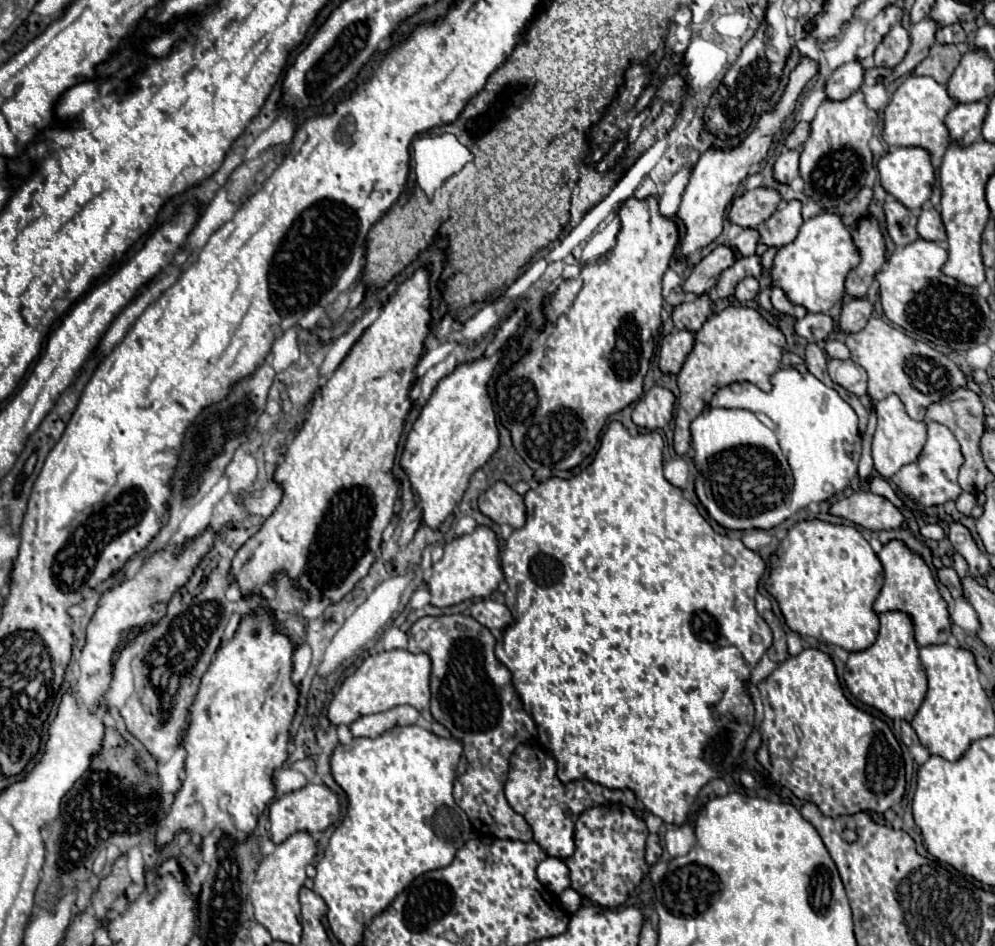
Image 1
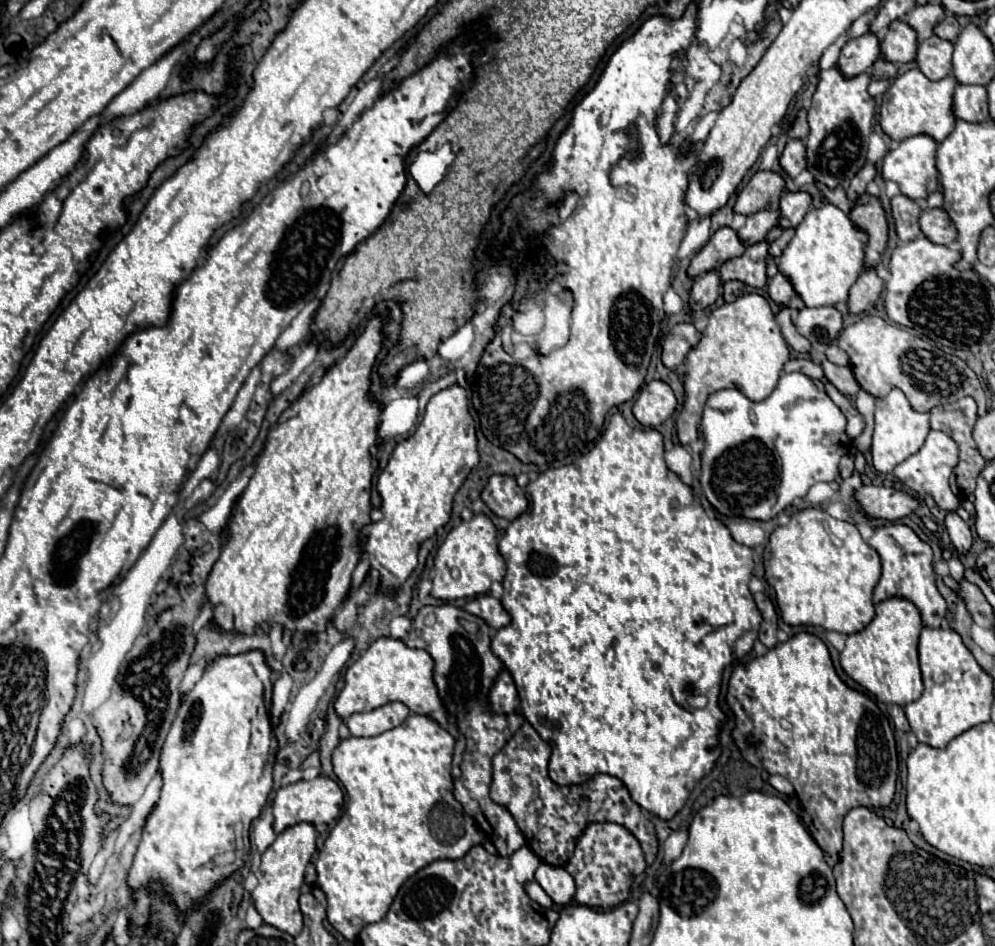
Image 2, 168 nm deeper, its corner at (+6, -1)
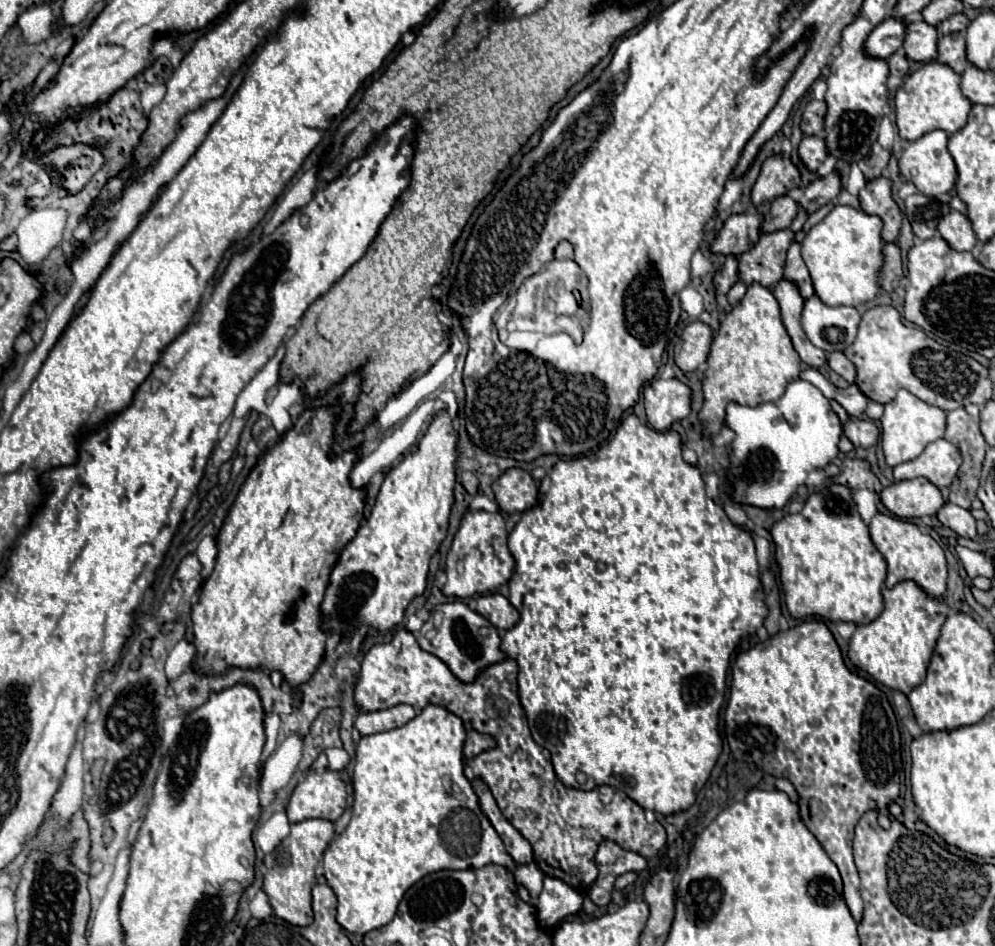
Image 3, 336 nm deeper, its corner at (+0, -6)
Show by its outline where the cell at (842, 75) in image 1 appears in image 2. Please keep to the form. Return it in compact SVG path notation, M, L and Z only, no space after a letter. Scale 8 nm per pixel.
M865 33L857 39L851 39L839 55L837 69L843 77L851 79L861 73L867 73L875 59L879 57L879 41L873 33Z

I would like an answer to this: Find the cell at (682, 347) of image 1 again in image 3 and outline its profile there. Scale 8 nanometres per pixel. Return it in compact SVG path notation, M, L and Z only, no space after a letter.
M691 322L683 334L681 340L675 346L675 364L681 370L697 370L701 362L709 356L709 346L713 342L713 330L705 322Z

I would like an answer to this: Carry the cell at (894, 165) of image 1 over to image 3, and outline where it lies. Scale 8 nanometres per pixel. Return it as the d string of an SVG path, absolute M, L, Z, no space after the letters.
M933 130L921 136L919 140L915 140L913 144L909 144L899 158L899 168L901 168L901 174L907 178L907 182L913 182L917 190L921 190L927 196L937 196L953 190L957 180L957 168L947 150L947 132Z

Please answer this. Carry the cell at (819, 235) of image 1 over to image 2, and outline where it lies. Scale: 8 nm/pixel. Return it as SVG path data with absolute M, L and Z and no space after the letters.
M823 205L823 207L811 209L807 213L807 217L795 229L795 235L789 241L789 245L783 249L783 253L779 257L775 257L775 265L777 265L779 273L783 273L791 281L793 289L797 291L797 295L803 299L803 303L807 307L835 305L835 303L847 299L851 285L861 275L865 243L867 243L867 235L863 231L855 229L855 225L851 223L851 219L839 207L835 207L835 205Z

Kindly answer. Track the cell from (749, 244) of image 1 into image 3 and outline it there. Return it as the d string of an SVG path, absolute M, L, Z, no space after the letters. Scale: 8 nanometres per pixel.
M779 196L775 198L769 208L765 210L765 222L763 222L763 232L775 232L775 230L783 230L789 228L791 220L797 216L799 204L791 198L791 196Z

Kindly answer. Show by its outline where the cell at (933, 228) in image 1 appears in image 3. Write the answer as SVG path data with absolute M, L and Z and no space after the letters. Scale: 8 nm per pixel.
M951 210L945 218L941 218L937 228L939 228L939 234L949 242L949 246L959 252L973 250L973 246L979 242L971 228L969 218L957 210Z

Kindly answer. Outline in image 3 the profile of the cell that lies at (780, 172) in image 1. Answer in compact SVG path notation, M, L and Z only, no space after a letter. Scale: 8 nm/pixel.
M805 136L799 144L799 156L803 160L803 164L815 172L823 160L827 158L827 146L825 146L825 140L819 138L819 136Z

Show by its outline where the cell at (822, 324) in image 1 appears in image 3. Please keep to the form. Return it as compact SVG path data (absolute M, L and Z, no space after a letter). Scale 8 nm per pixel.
M817 294L805 300L801 324L807 338L825 352L845 350L853 344L861 314L853 306L825 306Z

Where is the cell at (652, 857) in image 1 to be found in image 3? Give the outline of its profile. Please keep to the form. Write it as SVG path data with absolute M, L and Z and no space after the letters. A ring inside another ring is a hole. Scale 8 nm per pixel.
M401 628L395 632L395 636L389 644L373 646L365 654L361 670L363 672L359 674L359 682L355 686L355 700L361 710L373 712L373 710L391 708L397 704L409 704L417 712L421 712L427 704L439 704L439 706L451 710L453 714L457 714L463 720L467 730L477 730L479 734L491 734L495 738L495 742L497 742L495 748L464 762L464 774L469 778L469 781L480 778L485 782L491 790L499 810L503 812L503 816L507 816L507 820L519 830L519 834L525 840L529 840L533 854L535 854L535 862L545 876L559 878L565 884L569 884L571 888L575 888L579 892L587 892L599 876L599 870L595 866L595 852L603 840L613 840L621 848L637 852L643 858L656 856L657 852L666 846L665 828L659 822L653 822L653 826L651 826L645 820L643 808L637 802L633 802L631 798L627 798L625 792L621 792L613 786L597 786L591 792L583 792L583 790L575 790L575 788L565 788L561 784L561 780L553 772L551 754L545 748L541 748L539 744L535 744L535 740L531 738L527 718L525 718L525 712L523 712L523 708L519 704L519 696L517 696L517 662L513 662L511 658L505 658L503 662L497 662L497 664L481 670L481 674L471 684L457 682L457 678L453 678L453 672L449 670L449 666L445 666L445 662L441 662L437 656L421 650L415 636L409 630ZM491 700L493 700L493 718L487 714L487 704Z

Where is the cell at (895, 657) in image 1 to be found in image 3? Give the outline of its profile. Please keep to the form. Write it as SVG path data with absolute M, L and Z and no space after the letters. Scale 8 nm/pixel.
M913 580L897 582L893 588L883 588L885 608L877 620L859 624L849 640L849 658L853 664L869 672L881 684L909 694L925 680L929 660L933 656L939 630L949 614L949 606L941 598L931 598Z

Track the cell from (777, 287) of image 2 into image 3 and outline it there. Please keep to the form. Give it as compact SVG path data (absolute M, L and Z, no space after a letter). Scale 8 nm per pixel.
M793 242L793 244L789 246L789 250L787 250L785 278L787 278L787 280L793 280L793 282L799 286L803 298L809 298L809 296L815 294L813 282L811 282L811 278L809 278L809 270L807 270L803 258L801 258L801 244L799 244L799 242Z

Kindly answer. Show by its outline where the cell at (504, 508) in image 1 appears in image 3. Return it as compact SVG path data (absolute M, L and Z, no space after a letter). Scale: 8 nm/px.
M523 468L505 470L493 482L493 492L499 508L507 514L525 512L537 502L537 482Z

